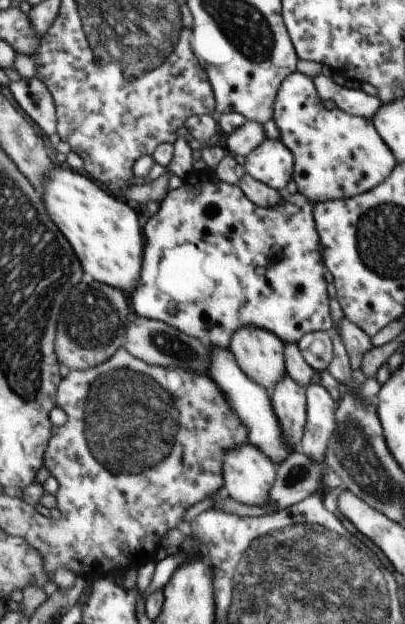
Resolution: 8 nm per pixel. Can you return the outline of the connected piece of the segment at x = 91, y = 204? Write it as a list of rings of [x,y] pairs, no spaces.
[[[58,166],[47,174],[42,195],[54,223],[62,229],[62,233],[66,233],[66,237],[70,237],[70,245],[78,249],[82,269],[86,269],[86,273],[90,273],[97,282],[133,293],[139,286],[145,237],[138,215],[127,202],[108,195],[86,175]]]

